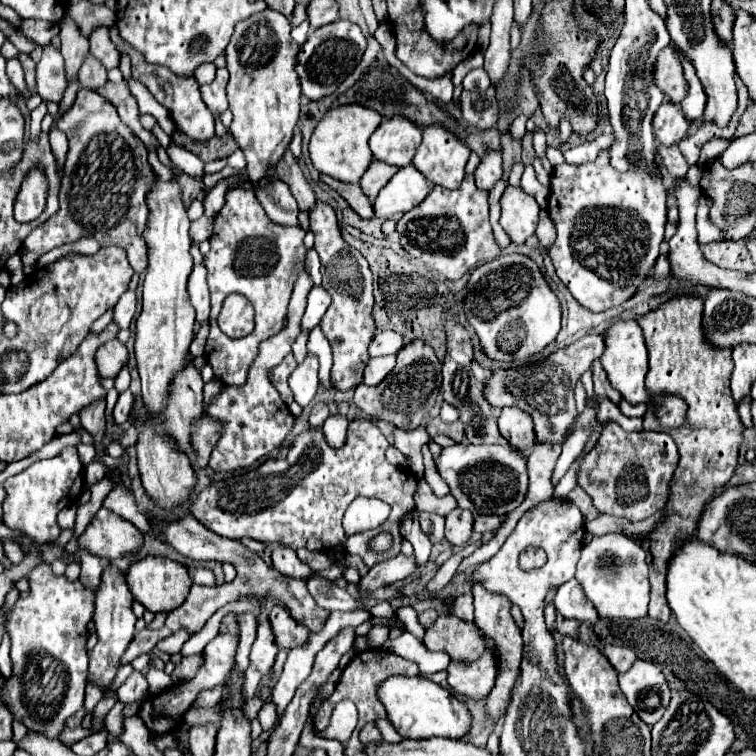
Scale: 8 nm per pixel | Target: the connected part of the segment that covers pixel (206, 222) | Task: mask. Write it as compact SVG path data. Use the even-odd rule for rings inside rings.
M202 216L200 220L196 220L190 228L190 234L194 238L194 242L202 242L202 240L208 240L210 234L212 234L212 226L214 226L214 220L212 218L206 218Z

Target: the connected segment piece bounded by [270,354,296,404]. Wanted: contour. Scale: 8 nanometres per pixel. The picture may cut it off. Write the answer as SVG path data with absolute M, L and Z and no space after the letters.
M290 354L290 356L286 356L286 358L282 360L282 364L278 364L278 366L272 370L272 374L270 374L274 386L278 388L282 400L284 400L286 404L292 404L292 400L294 400L294 394L292 394L292 390L290 390L290 386L288 386L288 378L290 378L290 374L294 372L294 368L296 368L296 360L294 360L294 356Z

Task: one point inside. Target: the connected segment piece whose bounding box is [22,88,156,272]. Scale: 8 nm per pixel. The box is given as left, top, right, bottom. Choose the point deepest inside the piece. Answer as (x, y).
(107, 178)

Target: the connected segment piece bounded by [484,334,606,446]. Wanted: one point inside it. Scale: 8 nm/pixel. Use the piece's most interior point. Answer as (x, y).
(545, 389)

